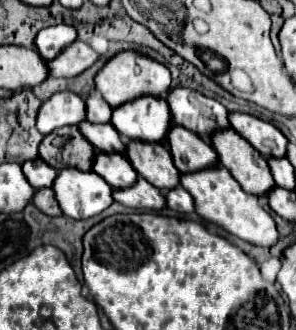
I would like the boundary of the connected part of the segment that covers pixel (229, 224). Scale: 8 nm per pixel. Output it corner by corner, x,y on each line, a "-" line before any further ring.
223,165
201,169
195,173
185,173
185,175
181,175
179,181
181,181
181,187
191,193
191,197
195,201
195,211
203,219
217,223
225,231
229,231
229,233
237,235
239,239
249,241
253,245
259,245
259,247
275,245
279,233
275,229
273,217
261,207
259,197
245,193
241,189
241,185
233,179
233,175

